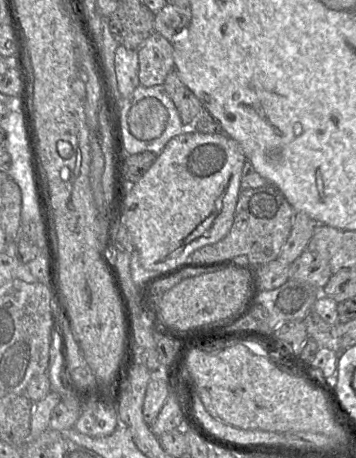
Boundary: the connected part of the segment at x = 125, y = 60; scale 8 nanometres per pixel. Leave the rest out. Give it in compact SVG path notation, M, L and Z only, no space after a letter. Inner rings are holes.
M118 45L115 52L114 67L118 90L122 98L125 98L140 85L137 50L129 50Z

